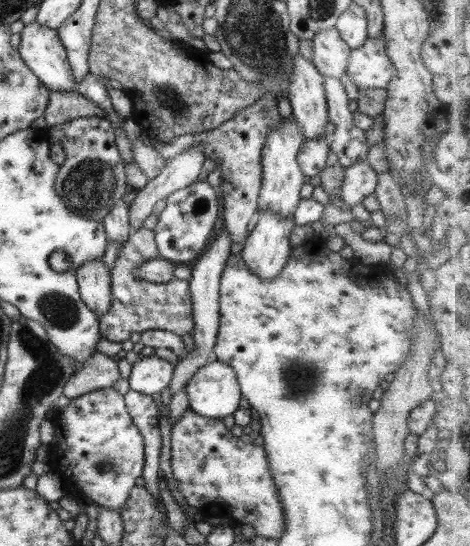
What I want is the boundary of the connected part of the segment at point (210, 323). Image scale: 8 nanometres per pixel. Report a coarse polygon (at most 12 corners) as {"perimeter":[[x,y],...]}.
{"perimeter":[[222,226],[190,270],[194,346],[175,364],[173,395],[211,361],[218,287],[231,256]]}

